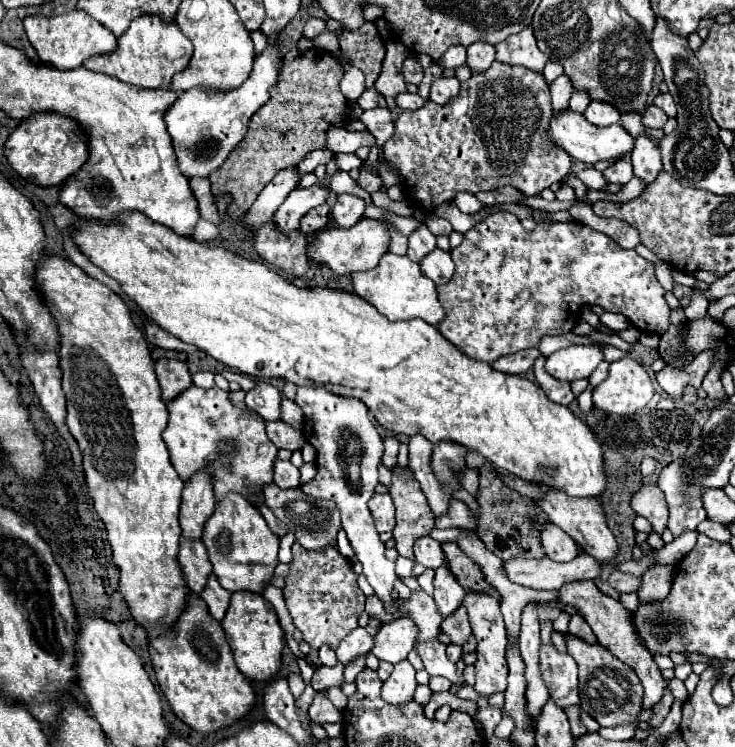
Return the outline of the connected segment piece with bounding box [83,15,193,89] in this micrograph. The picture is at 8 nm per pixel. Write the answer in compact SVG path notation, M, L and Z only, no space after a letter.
M145 15L131 21L125 35L119 37L117 49L113 53L105 53L101 57L89 57L83 67L91 71L101 71L117 77L123 83L145 87L145 89L171 89L171 77L185 69L191 59L193 45L181 33L175 21L159 19L157 15Z

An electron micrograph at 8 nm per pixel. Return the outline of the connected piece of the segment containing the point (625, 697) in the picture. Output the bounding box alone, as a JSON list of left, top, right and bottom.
[565,633,643,727]

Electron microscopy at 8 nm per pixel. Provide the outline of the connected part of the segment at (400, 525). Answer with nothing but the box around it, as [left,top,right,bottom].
[389,469,435,559]

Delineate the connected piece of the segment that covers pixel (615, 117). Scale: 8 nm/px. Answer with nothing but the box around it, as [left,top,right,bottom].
[585,101,621,125]

